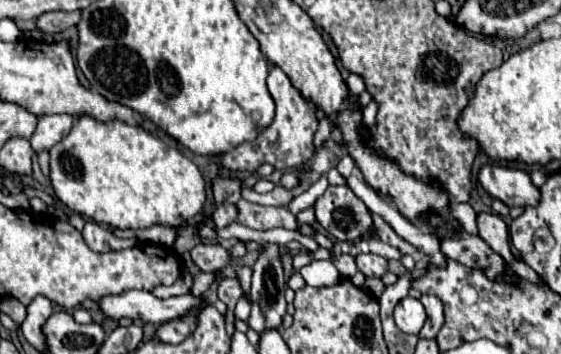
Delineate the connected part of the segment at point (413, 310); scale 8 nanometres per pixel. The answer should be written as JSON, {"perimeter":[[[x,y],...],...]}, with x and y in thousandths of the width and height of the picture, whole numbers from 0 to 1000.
{"perimeter":[[[725,836],[704,864],[701,898],[704,898],[704,915],[711,921],[711,932],[718,932],[722,944],[747,944],[747,932],[754,927],[758,904],[761,904],[761,887],[747,847]]]}

